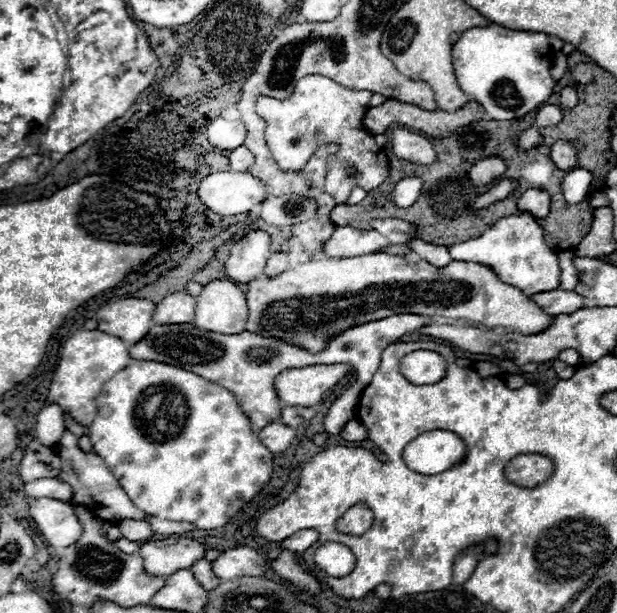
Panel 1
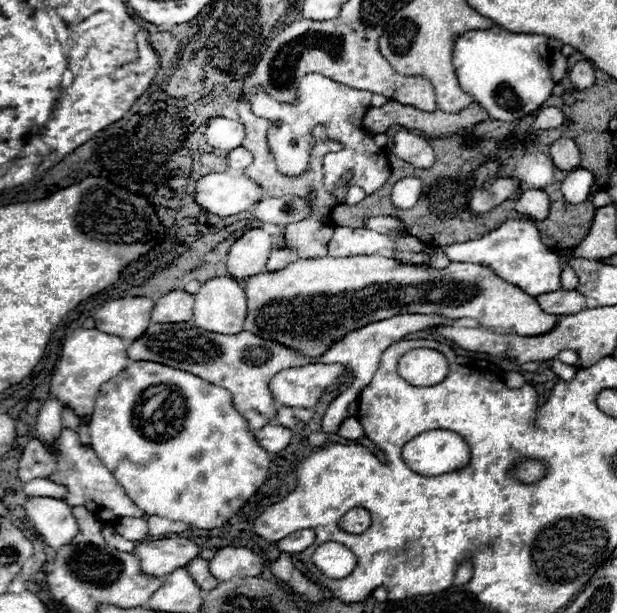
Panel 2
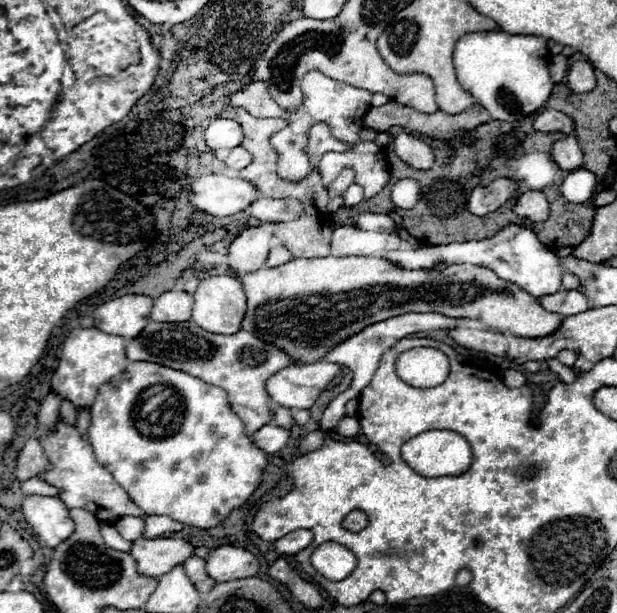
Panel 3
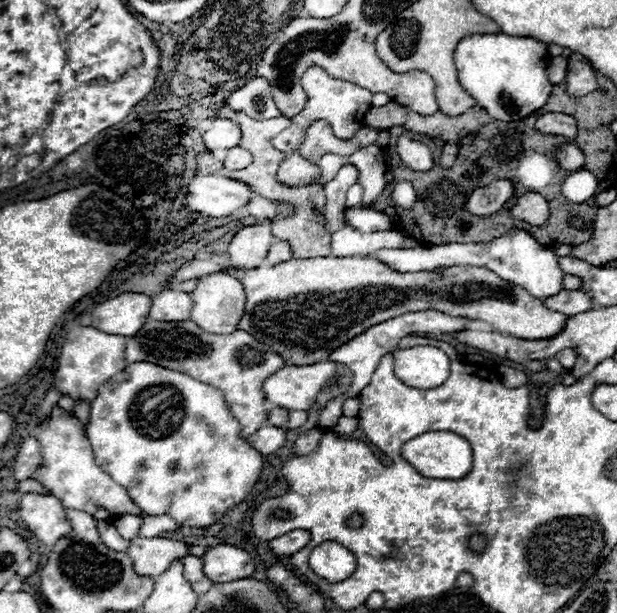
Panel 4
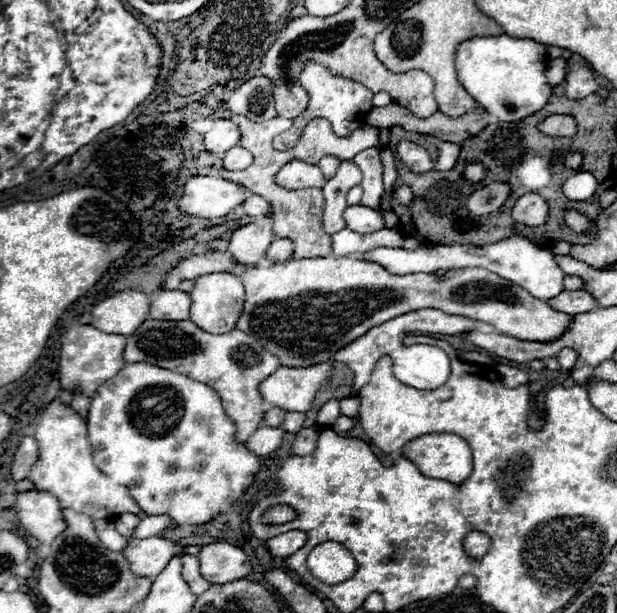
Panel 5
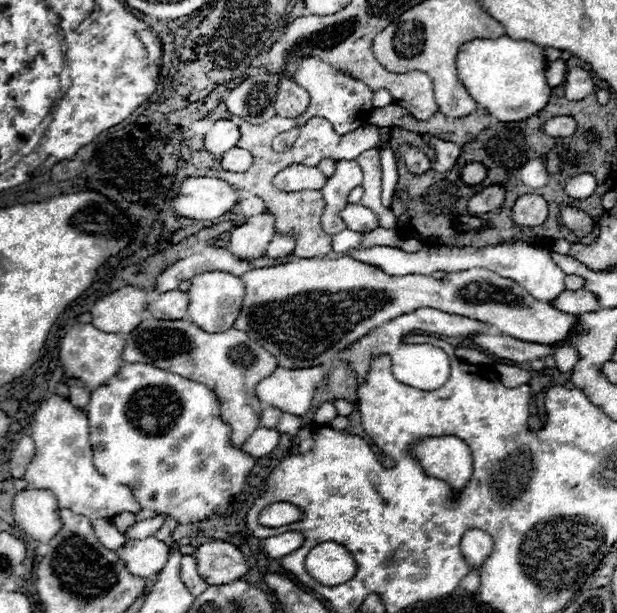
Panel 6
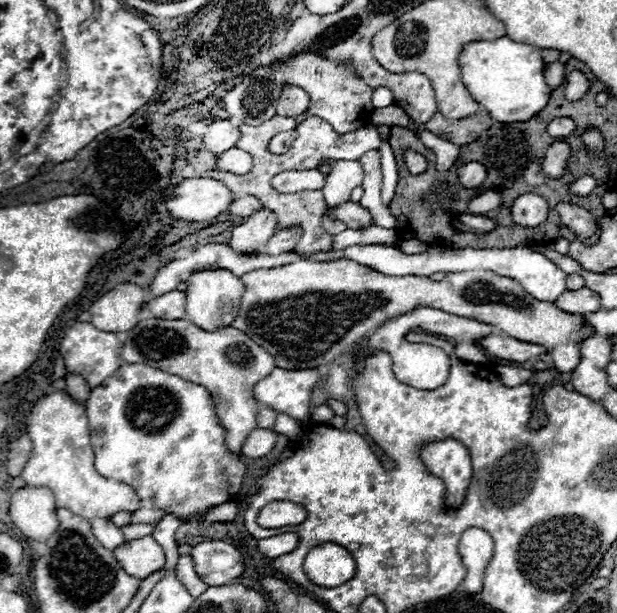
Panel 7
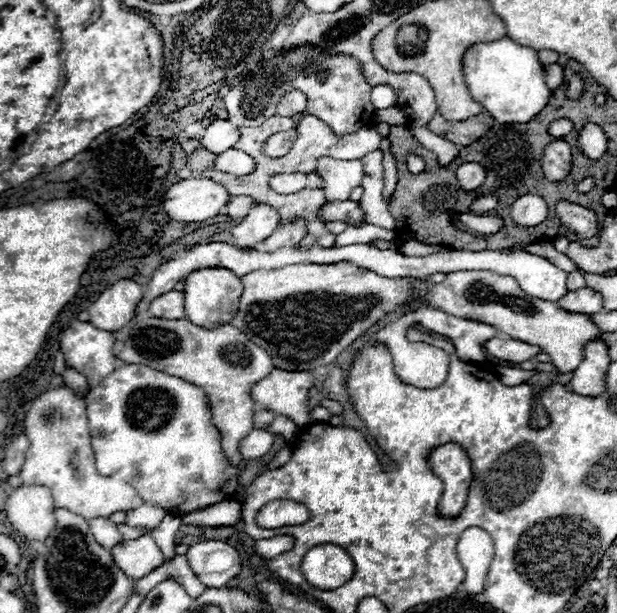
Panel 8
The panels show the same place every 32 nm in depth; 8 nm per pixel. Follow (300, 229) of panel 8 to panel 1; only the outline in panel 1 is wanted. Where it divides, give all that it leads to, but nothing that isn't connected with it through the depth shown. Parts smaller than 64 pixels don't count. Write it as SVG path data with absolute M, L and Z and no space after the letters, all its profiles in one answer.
M276 252L276 254L272 254L272 256L268 258L268 264L266 264L266 268L264 268L264 276L274 278L274 276L278 276L280 272L284 272L284 268L288 268L288 254Z

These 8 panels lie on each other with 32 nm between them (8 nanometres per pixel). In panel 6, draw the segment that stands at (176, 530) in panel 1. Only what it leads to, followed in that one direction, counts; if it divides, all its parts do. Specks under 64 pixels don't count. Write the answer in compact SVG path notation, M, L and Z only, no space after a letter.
M160 514L160 516L154 516L150 520L144 520L144 522L138 522L136 526L128 528L128 534L126 538L146 538L146 536L154 536L158 528L162 528L162 524L166 522L166 514Z

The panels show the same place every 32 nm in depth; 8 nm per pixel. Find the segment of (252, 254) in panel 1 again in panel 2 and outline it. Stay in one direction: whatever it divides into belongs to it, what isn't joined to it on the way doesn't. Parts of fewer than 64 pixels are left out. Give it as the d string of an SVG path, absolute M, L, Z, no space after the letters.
M264 228L248 230L230 248L230 254L226 258L228 274L238 282L246 280L248 276L260 274L270 256L272 242L274 238Z

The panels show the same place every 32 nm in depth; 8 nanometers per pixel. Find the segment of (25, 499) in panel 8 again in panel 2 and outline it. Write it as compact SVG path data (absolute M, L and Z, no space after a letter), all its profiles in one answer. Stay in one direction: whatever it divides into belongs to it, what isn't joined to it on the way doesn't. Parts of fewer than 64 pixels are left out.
M26 498L26 518L50 548L70 544L80 532L72 508L56 498Z

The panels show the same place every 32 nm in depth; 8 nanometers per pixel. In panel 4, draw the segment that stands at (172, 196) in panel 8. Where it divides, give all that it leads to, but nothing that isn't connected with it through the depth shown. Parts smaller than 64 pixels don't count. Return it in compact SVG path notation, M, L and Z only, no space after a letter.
M208 174L190 180L186 204L192 212L222 218L244 208L252 196L254 190L248 184L234 178Z

